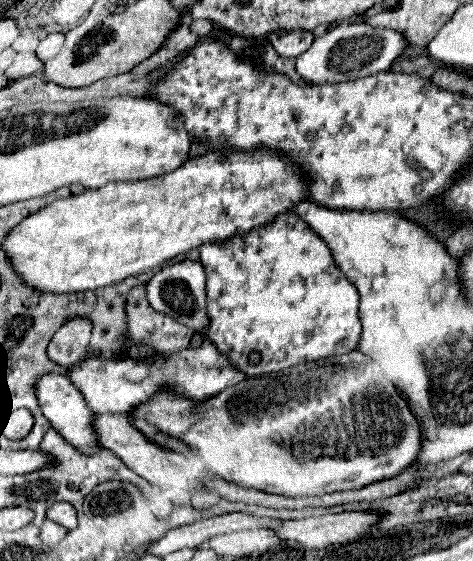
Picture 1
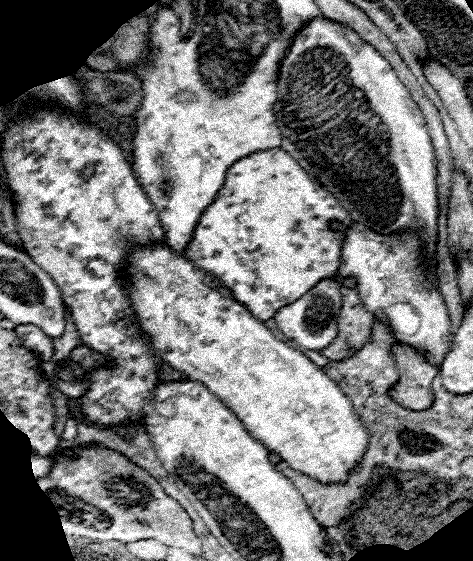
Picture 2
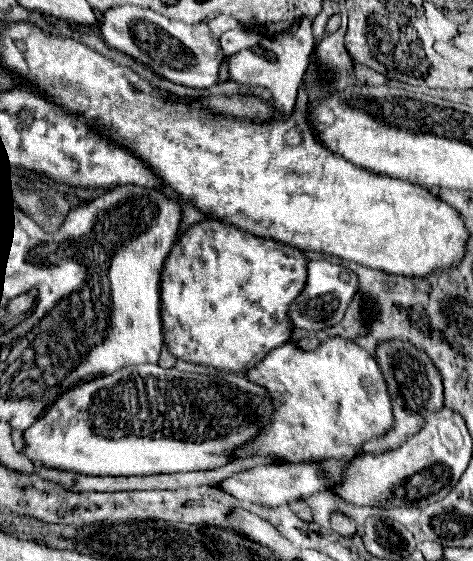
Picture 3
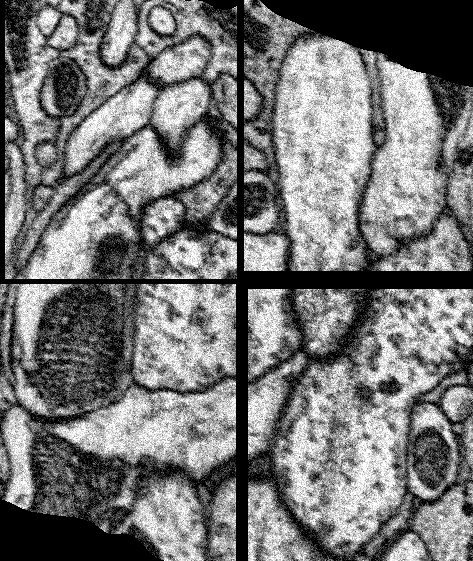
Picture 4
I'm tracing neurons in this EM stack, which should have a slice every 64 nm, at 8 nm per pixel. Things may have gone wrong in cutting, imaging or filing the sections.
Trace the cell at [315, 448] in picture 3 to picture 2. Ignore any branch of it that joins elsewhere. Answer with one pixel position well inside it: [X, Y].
[389, 270]

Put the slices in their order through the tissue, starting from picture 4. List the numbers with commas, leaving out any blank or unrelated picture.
4, 1, 2, 3

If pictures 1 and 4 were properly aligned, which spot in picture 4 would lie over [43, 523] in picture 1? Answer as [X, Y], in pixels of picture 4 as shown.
[59, 19]

